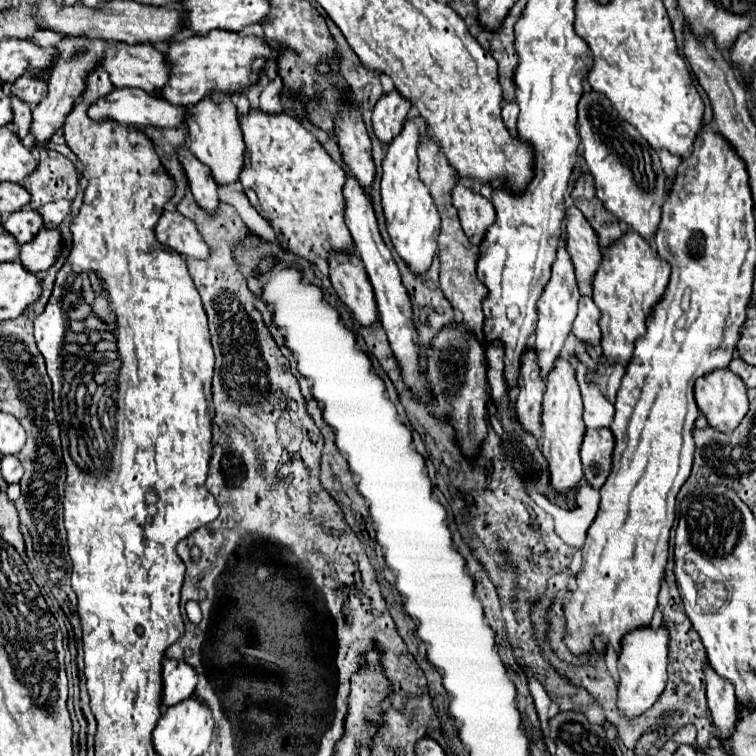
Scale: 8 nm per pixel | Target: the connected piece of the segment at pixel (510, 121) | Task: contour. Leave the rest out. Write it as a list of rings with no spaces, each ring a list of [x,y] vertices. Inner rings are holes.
[[[512,102],[512,104],[504,104],[502,106],[502,120],[504,120],[504,126],[508,128],[508,132],[514,136],[516,134],[516,118],[518,118],[518,106]]]

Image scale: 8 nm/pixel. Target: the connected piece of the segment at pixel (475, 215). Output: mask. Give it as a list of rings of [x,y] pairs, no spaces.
[[[456,184],[456,188],[452,190],[452,198],[458,208],[458,218],[460,218],[464,234],[468,236],[470,244],[478,246],[484,238],[486,228],[494,220],[492,202],[462,184]]]

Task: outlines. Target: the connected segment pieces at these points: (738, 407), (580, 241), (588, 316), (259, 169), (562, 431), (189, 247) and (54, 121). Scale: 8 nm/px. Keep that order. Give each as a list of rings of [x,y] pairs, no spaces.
[[[728,368],[714,370],[696,380],[694,396],[708,424],[718,432],[730,434],[748,412],[746,386]]]
[[[576,206],[566,208],[564,234],[566,234],[566,250],[574,264],[576,280],[590,282],[602,260],[602,252],[598,248],[596,232],[590,228],[584,214]]]
[[[582,296],[578,304],[578,316],[572,326],[572,334],[584,342],[590,342],[592,346],[600,346],[602,332],[598,326],[598,320],[600,320],[600,312],[594,300],[590,296]]]
[[[250,108],[248,114],[240,116],[240,128],[246,142],[246,154],[238,178],[250,204],[272,226],[276,238],[280,242],[286,242],[290,252],[310,262],[314,262],[316,256],[326,258],[328,250],[332,248],[352,250],[354,248],[352,236],[344,224],[344,196],[342,196],[344,170],[328,156],[328,152],[318,142],[318,138],[298,118],[286,112],[268,114],[258,108]]]
[[[560,358],[556,368],[548,374],[544,404],[542,404],[542,454],[548,462],[550,486],[556,494],[574,490],[582,480],[582,462],[580,462],[580,440],[584,438],[586,426],[582,420],[582,396],[576,382],[574,368],[570,360]]]
[[[164,212],[154,232],[160,244],[176,250],[178,254],[192,258],[208,258],[208,246],[196,230],[196,224],[180,212]]]
[[[62,38],[56,44],[60,56],[58,62],[52,68],[52,74],[48,78],[48,96],[36,106],[32,108],[32,136],[36,138],[34,146],[44,148],[48,144],[48,140],[54,136],[56,130],[62,128],[66,114],[74,108],[74,100],[80,98],[84,94],[86,88],[86,78],[90,74],[90,70],[98,64],[100,56],[104,54],[104,40],[88,40],[88,38]]]

